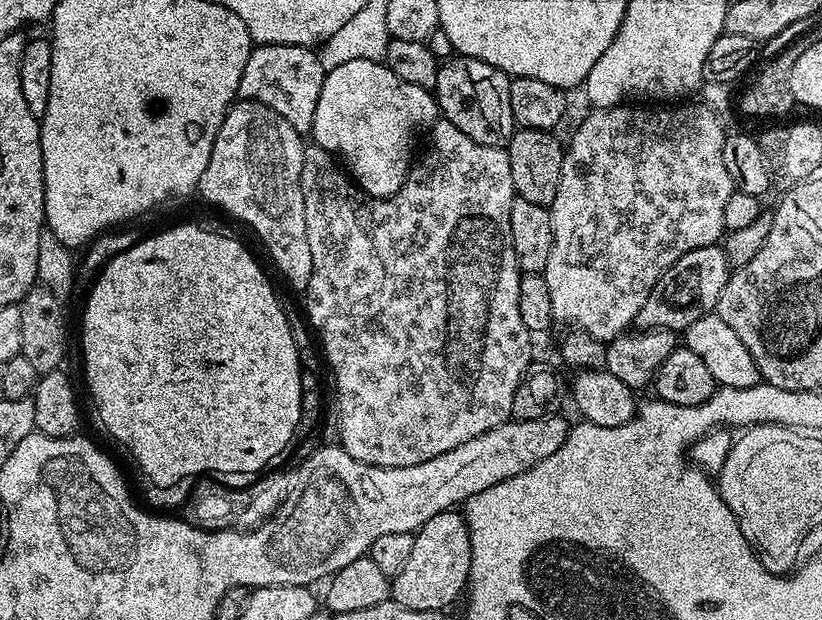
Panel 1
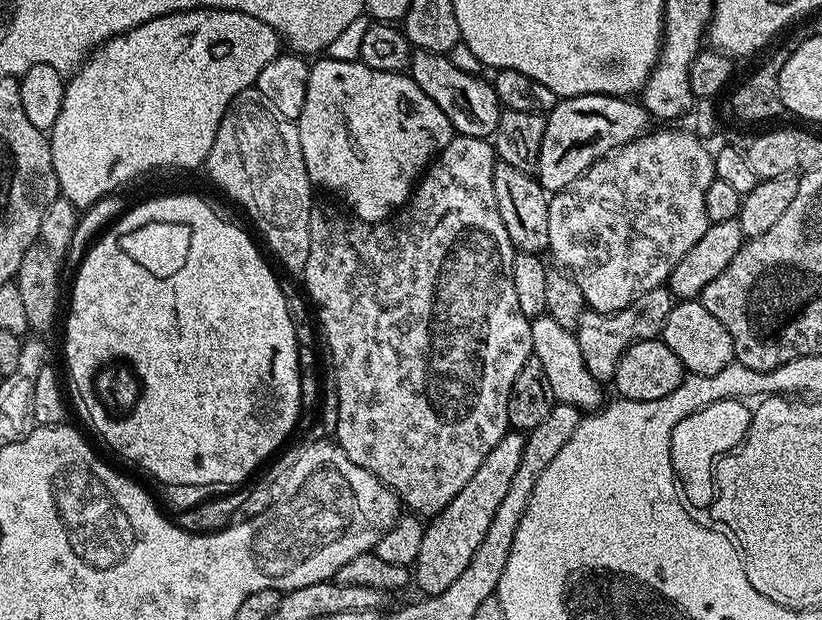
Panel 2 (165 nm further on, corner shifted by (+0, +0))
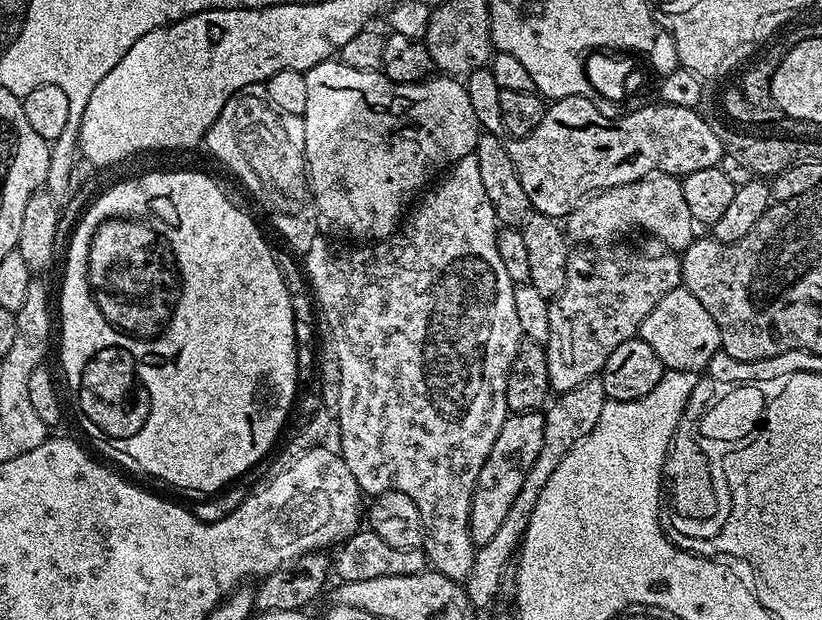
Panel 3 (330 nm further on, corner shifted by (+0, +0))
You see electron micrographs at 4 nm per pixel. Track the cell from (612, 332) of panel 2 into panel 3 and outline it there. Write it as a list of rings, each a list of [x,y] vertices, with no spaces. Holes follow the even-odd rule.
[[[580,246],[569,255],[568,277],[562,290],[551,297],[548,305],[548,343],[544,345],[546,370],[550,378],[552,392],[559,394],[574,390],[574,386],[586,382],[586,378],[599,376],[606,366],[606,358],[622,346],[622,342],[637,339],[646,314],[670,294],[670,290],[681,287],[680,256],[672,250],[660,250],[657,256],[632,256],[624,264],[621,272],[608,272],[605,276],[596,276],[596,252],[592,246]]]

